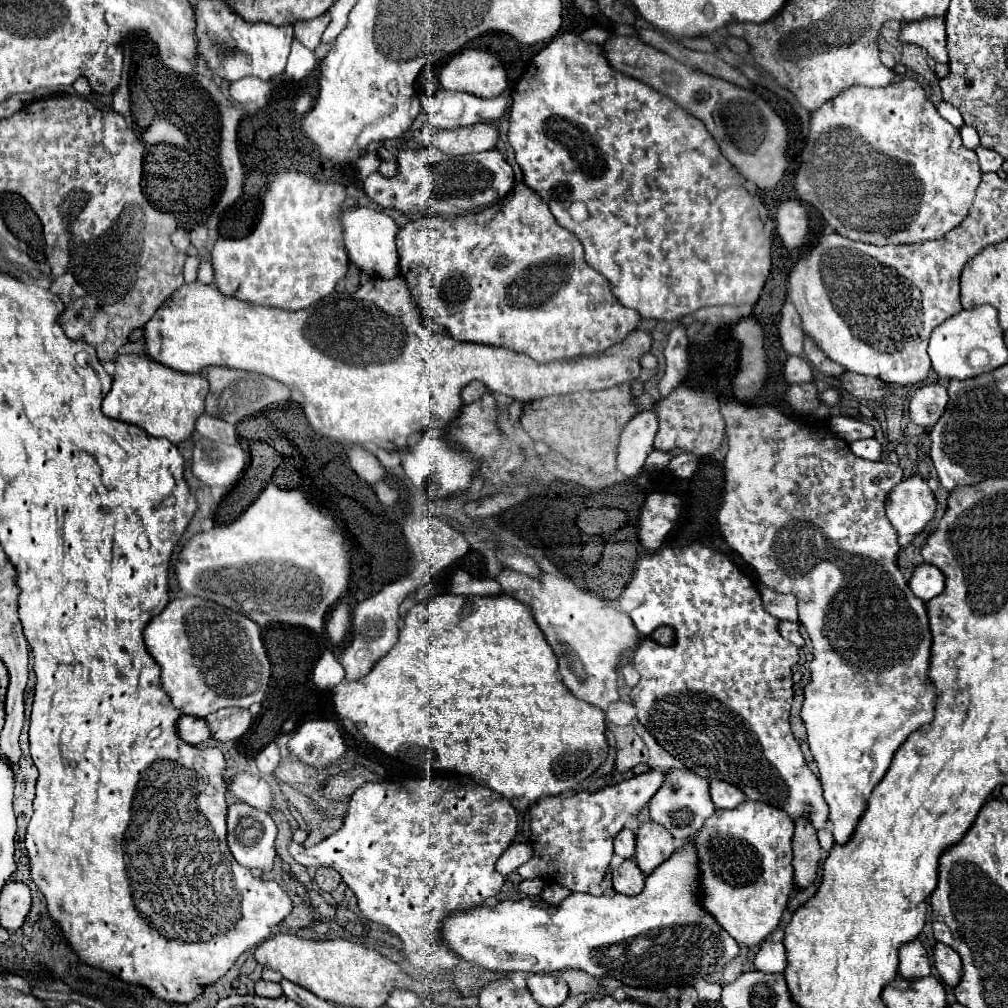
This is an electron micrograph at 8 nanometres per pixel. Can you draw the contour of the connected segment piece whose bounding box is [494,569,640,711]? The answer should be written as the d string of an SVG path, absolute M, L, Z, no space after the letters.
M502 569L494 579L502 585L504 593L528 605L532 617L536 619L558 659L562 681L572 695L600 707L602 711L606 711L610 703L620 699L616 685L618 657L624 649L632 649L640 641L638 631L628 615L618 611L614 603L604 601L602 597L592 595L592 591L578 587L566 575L542 571L536 579L514 569Z

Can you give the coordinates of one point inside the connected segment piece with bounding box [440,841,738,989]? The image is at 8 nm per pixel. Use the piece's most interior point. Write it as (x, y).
(659, 937)

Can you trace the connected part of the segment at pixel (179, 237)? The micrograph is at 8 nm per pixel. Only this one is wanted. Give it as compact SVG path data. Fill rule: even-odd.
M178 229L172 233L172 243L178 251L184 251L188 253L188 247L190 247L190 235L184 231L184 229Z

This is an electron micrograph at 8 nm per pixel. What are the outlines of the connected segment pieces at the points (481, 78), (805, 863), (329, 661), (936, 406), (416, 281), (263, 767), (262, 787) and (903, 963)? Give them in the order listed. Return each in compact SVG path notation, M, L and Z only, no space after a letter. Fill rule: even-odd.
M466 49L442 67L440 87L492 99L506 89L506 71L490 52Z
M800 819L796 823L792 851L794 851L794 859L792 859L794 881L796 881L796 887L802 891L810 887L810 883L814 883L818 865L820 865L820 857L822 857L822 849L818 845L816 831L806 819Z
M324 651L312 671L312 685L316 689L332 689L344 679L344 667L332 651Z
M930 383L920 389L910 399L910 417L914 423L930 429L940 415L944 413L948 403L948 393L940 383Z
M522 181L502 201L480 213L444 219L440 215L424 215L406 223L396 235L396 245L400 273L418 295L424 317L446 327L458 341L508 347L548 363L606 351L622 343L642 321L638 311L624 307L616 299L608 279L584 261L584 249L578 239L556 223L544 199Z
M268 743L258 755L256 755L256 767L260 773L264 775L272 775L276 765L280 763L280 751L278 751L278 745L276 743Z
M236 773L234 777L230 777L226 781L226 789L238 801L244 801L244 803L248 803L248 805L252 805L252 807L256 807L260 811L276 815L272 789L262 777L250 775L250 773Z
M914 939L910 943L904 943L900 947L900 965L898 965L898 971L906 979L916 979L916 977L930 975L928 955L926 955L926 949L922 947L922 943L918 939Z

